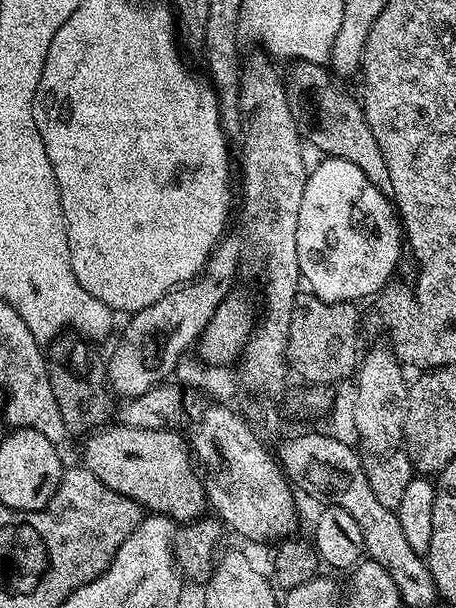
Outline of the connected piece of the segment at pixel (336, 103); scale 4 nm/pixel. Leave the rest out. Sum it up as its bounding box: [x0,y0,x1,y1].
[287,61,392,195]

